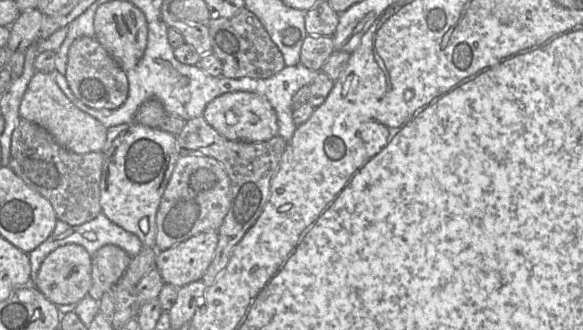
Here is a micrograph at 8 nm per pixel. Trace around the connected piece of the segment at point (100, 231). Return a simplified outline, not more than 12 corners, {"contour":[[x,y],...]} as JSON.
{"contour":[[102,212],[71,226],[57,219],[50,236],[28,254],[30,284],[45,258],[67,244],[92,257],[109,244],[131,257],[143,243]]}

